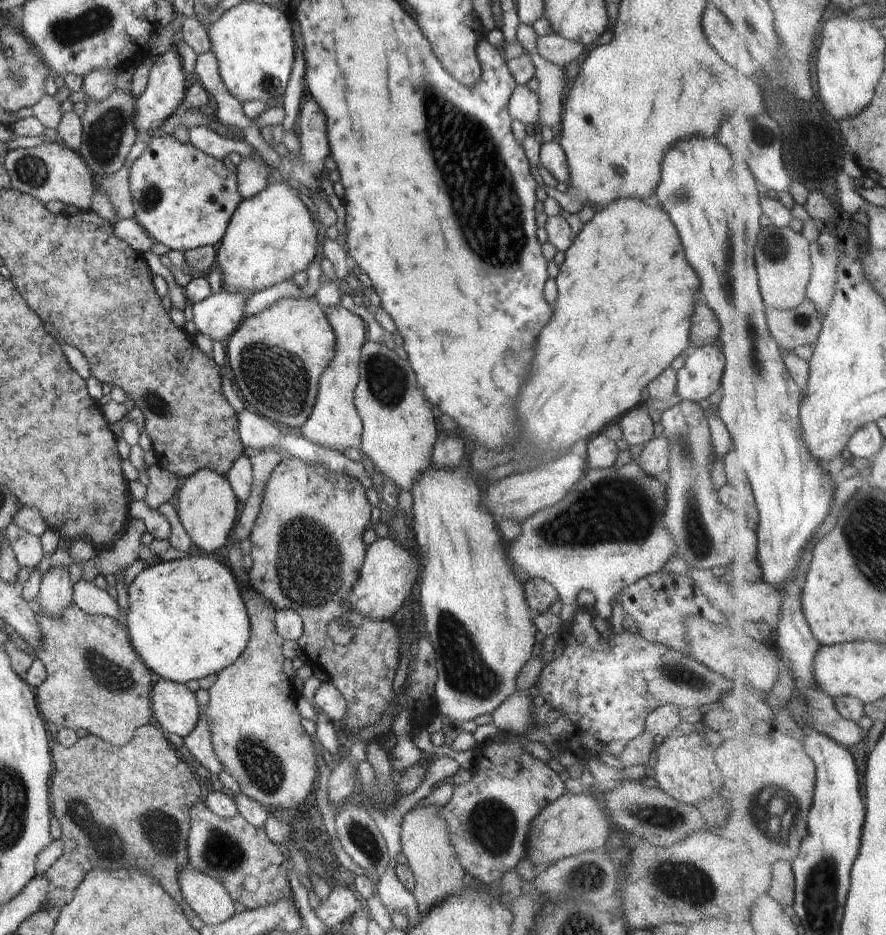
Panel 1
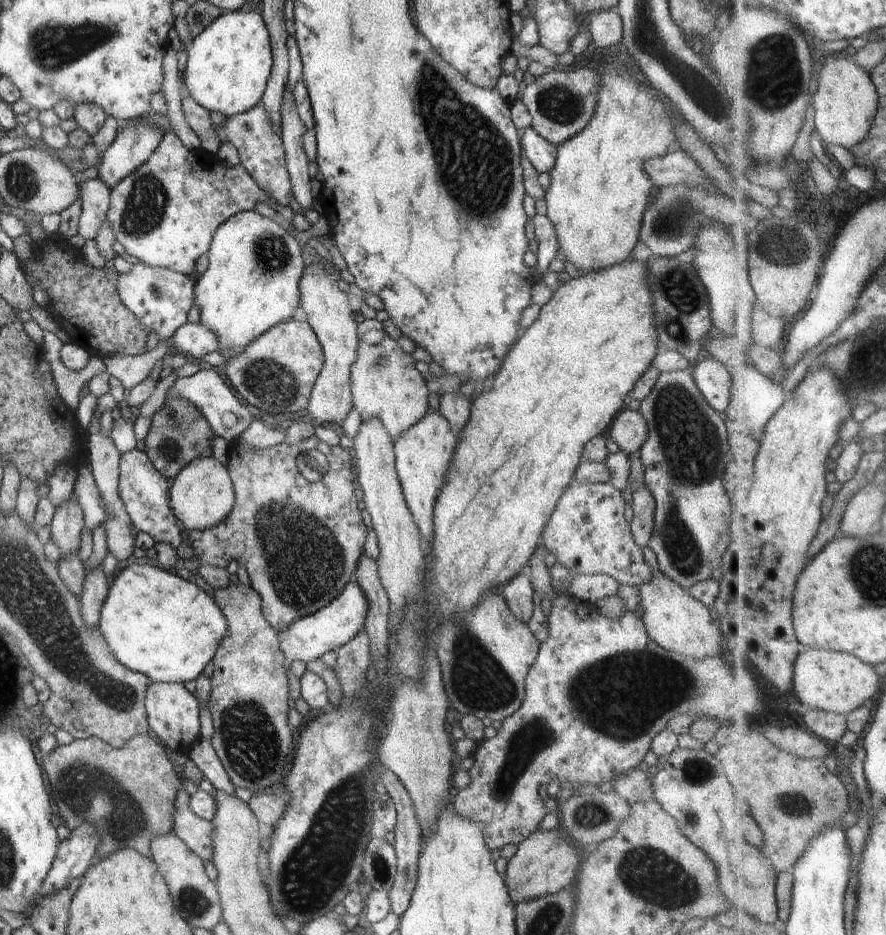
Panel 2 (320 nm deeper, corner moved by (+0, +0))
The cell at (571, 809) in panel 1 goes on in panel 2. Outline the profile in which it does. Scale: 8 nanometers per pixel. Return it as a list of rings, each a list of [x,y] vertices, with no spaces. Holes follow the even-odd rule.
[[[556,829],[550,832],[537,830],[517,845],[514,856],[507,860],[505,883],[510,898],[517,905],[570,888],[572,882],[576,882],[578,862],[578,852],[568,836],[560,838]]]

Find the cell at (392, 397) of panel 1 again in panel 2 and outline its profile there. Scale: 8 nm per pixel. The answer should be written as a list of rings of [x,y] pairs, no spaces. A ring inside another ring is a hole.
[[[364,319],[357,324],[359,347],[357,359],[351,366],[351,395],[353,406],[359,412],[362,421],[376,417],[384,425],[393,442],[397,436],[416,424],[430,408],[428,395],[431,393],[425,383],[425,378],[415,367],[411,354],[405,353],[402,347],[393,340],[381,321]],[[368,334],[384,334],[382,342],[368,344]]]

